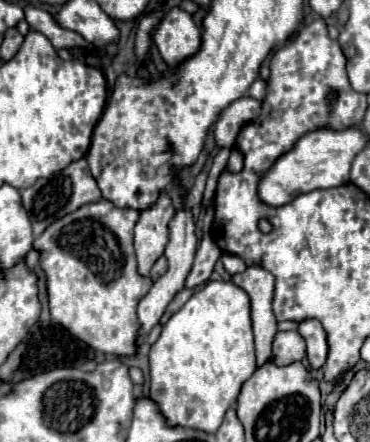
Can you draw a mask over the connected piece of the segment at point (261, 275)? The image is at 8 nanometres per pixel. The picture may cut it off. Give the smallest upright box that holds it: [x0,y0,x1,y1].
[232,265,276,367]

